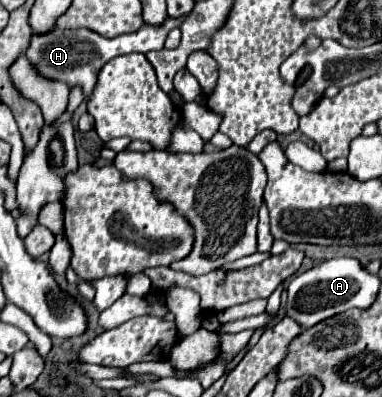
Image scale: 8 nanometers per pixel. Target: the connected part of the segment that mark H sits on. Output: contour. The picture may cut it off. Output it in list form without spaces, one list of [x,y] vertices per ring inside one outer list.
[[[167,17],[167,21],[163,21],[163,25],[147,25],[145,23],[139,31],[129,33],[129,35],[123,33],[113,39],[99,37],[99,33],[91,33],[91,29],[59,29],[59,27],[55,27],[49,33],[35,33],[29,41],[25,55],[31,61],[31,65],[39,71],[39,75],[53,79],[53,81],[63,81],[69,85],[69,89],[79,85],[87,99],[87,97],[91,97],[91,93],[95,89],[97,73],[101,71],[101,67],[107,61],[111,61],[117,55],[125,55],[125,53],[147,53],[153,49],[155,51],[163,49],[167,33],[171,29],[179,27],[181,23],[183,23],[183,17]]]

